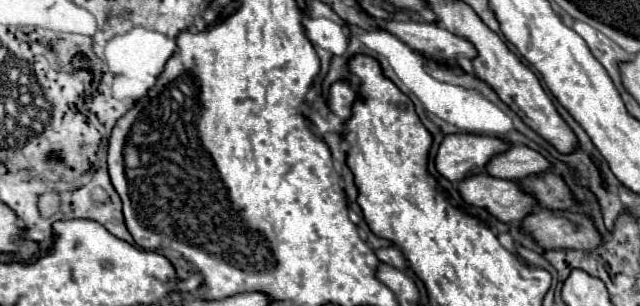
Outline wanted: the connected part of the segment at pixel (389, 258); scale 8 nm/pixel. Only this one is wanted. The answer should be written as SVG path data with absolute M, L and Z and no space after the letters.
M395 246L379 248L379 250L375 250L375 254L377 254L377 258L379 258L381 262L385 262L385 264L389 264L389 266L397 268L397 270L405 270L405 266L407 266L407 262L405 262L405 258L403 258L401 250L399 250L399 248L395 248Z

